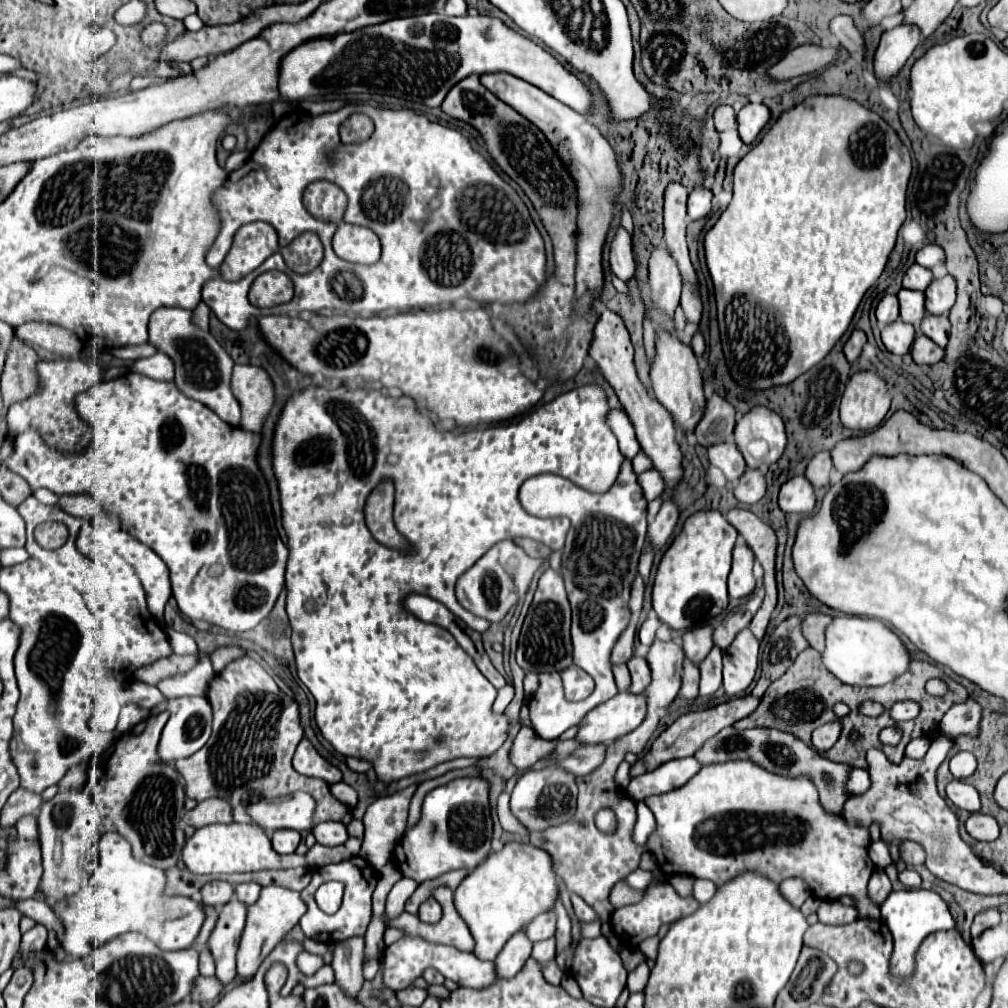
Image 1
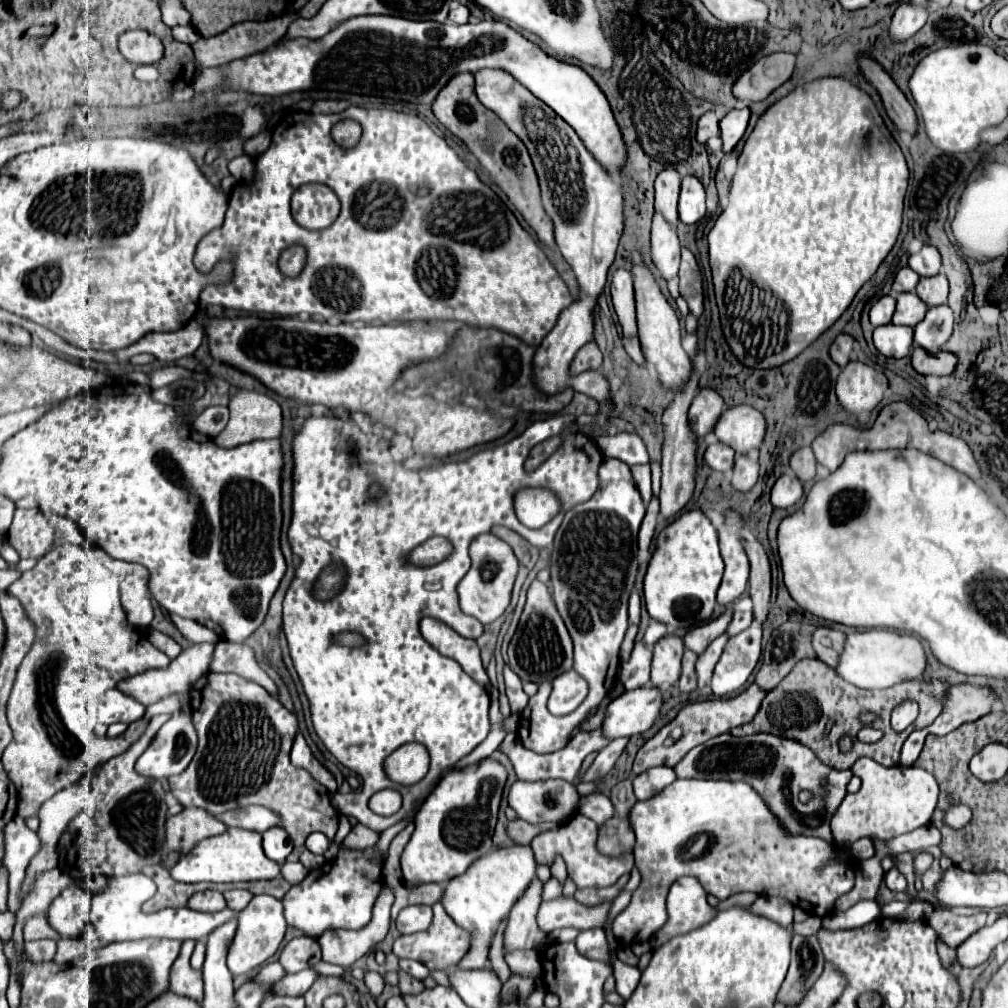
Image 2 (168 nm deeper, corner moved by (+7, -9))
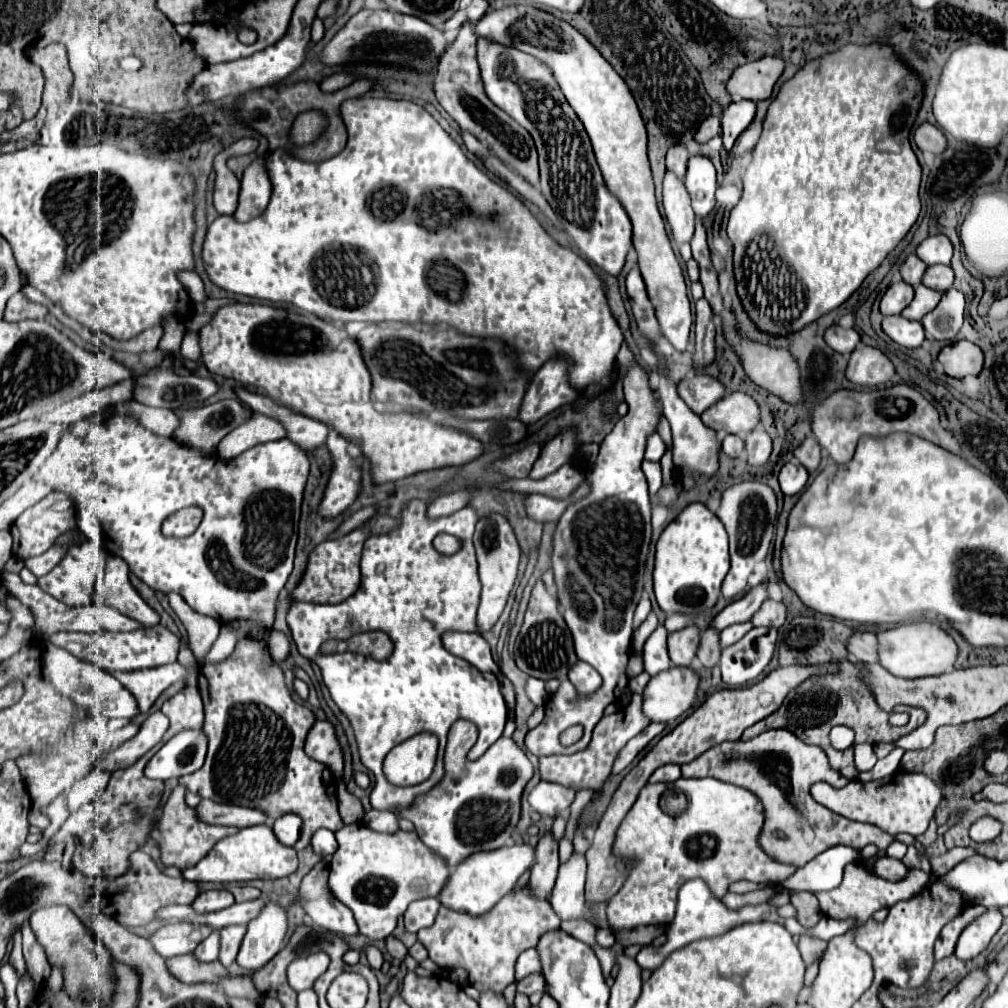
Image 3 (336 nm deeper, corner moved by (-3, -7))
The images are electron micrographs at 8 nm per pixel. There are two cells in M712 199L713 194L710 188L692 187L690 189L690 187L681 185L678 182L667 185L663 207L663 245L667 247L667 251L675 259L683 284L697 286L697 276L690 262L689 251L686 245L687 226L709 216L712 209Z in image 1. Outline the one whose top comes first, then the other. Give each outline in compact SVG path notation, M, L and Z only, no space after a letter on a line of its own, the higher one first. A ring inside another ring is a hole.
M678 182L667 185L663 207L663 245L667 247L667 251L675 259L680 270L682 283L697 286L697 276L690 262L689 251L686 245L687 226L690 224L689 220L687 220L687 199L689 192L690 187L681 185Z
M692 187L687 199L687 220L690 224L706 219L711 213L713 194L710 188Z

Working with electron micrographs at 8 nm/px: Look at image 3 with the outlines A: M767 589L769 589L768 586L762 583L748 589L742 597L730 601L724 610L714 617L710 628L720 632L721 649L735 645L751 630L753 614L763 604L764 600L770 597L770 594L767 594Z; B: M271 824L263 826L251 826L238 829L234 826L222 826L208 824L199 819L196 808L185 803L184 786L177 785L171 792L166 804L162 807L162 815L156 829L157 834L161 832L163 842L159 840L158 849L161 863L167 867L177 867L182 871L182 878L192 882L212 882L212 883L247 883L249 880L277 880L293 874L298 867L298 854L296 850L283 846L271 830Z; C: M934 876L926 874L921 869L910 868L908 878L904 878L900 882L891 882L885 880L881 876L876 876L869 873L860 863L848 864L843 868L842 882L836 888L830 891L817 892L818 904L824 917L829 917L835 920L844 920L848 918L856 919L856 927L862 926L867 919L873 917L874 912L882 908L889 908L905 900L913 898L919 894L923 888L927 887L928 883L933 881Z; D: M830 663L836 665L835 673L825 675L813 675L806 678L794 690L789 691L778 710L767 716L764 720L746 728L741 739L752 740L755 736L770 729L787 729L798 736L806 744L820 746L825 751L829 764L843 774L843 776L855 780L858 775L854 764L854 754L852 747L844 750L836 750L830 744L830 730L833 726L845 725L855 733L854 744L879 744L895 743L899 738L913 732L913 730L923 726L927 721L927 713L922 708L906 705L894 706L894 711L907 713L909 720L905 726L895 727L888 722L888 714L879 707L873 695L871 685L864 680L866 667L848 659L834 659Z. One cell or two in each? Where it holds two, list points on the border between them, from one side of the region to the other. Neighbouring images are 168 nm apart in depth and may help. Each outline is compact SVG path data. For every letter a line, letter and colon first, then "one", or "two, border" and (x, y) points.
A: two, border (750, 621), (732, 623), (720, 633)
B: two, border (238, 831), (219, 839), (195, 863), (181, 870)
C: one
D: one

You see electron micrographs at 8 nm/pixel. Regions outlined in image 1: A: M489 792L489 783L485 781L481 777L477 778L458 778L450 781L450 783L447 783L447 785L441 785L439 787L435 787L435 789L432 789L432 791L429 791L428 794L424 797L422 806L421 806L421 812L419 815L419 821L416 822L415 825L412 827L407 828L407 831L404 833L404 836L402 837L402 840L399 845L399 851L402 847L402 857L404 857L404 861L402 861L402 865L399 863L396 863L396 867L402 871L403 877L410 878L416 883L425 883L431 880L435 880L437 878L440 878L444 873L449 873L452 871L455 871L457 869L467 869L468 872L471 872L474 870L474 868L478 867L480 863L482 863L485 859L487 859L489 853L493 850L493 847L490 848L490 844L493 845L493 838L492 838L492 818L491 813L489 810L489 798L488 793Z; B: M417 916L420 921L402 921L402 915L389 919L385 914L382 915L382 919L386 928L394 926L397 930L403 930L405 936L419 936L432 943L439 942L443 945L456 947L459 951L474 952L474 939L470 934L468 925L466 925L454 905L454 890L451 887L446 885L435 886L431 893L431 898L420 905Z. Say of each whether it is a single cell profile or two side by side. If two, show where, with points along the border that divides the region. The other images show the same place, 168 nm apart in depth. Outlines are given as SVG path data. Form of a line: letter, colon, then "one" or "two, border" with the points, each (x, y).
A: one
B: two, border (431, 898), (441, 907), (441, 917), (433, 923), (420, 921)

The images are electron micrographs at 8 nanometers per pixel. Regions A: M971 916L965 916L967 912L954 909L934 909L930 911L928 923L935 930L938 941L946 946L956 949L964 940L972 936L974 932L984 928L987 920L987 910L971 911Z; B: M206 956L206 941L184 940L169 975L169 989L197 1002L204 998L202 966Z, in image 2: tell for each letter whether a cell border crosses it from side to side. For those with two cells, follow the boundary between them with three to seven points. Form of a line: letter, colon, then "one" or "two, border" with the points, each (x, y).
A: one
B: two, border (196, 941), (189, 963), (194, 968), (201, 969)

